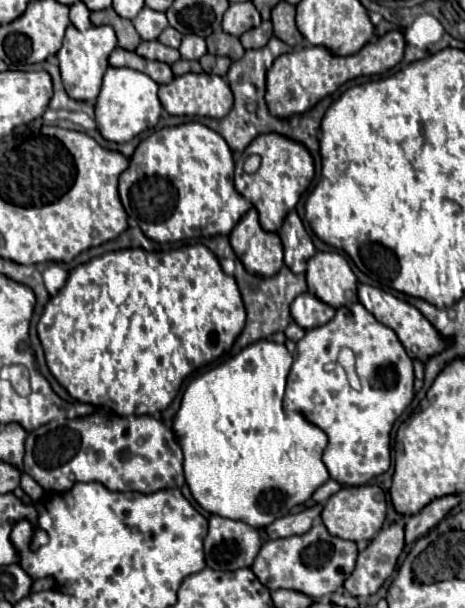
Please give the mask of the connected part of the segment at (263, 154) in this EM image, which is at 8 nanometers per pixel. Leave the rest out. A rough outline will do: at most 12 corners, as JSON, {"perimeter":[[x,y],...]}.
{"perimeter":[[279,133],[257,135],[255,173],[235,171],[237,191],[277,231],[309,187],[307,147]]}

